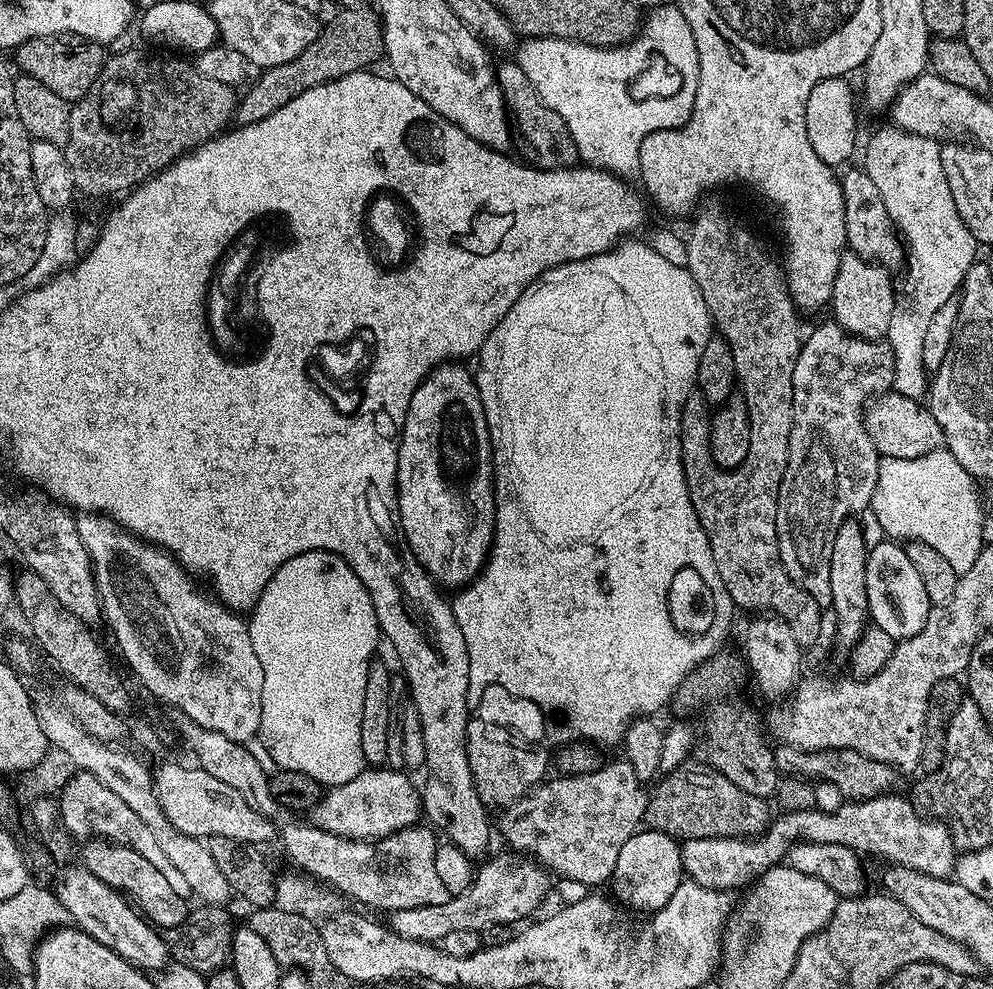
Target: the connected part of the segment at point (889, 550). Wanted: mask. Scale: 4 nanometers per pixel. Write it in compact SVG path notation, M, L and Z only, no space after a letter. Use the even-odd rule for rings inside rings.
M884 542L888 544L873 543L868 549L868 561L866 562L866 594L868 595L868 614L871 623L877 628L886 630L890 638L897 642L909 640L922 626L926 626L926 618L930 611L930 605L926 598L926 586L922 586L922 578L918 570L914 570L914 562L904 552L903 547L896 542Z

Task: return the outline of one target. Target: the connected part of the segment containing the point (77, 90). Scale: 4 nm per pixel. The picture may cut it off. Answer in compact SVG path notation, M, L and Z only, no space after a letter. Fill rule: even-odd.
M36 36L33 40L22 42L15 49L15 67L30 78L38 78L42 86L50 86L58 98L75 102L83 98L86 90L94 86L98 74L104 69L106 52L101 45L81 36Z

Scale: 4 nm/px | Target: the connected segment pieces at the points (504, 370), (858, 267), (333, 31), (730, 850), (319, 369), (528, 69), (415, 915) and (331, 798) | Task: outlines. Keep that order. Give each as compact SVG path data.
M628 238L623 242L617 243L611 252L603 252L601 256L591 256L590 258L582 258L578 262L570 262L554 266L550 270L546 270L534 282L530 282L530 286L525 288L524 292L518 298L518 302L514 302L514 306L506 314L506 318L502 318L502 322L498 322L498 326L494 326L494 330L490 330L490 334L486 338L486 342L481 346L478 359L475 361L474 375L476 377L476 385L478 386L478 394L482 398L482 406L486 414L486 422L488 423L488 433L490 434L490 442L492 443L492 483L496 493L496 533L492 536L492 551L488 557L487 564L484 565L480 575L472 581L471 584L464 585L455 593L456 597L451 597L452 613L458 622L458 626L462 630L462 634L466 638L466 646L468 654L472 658L472 676L470 678L470 686L468 687L469 701L474 702L482 694L482 690L486 690L490 686L497 684L498 686L510 690L510 694L514 694L518 698L526 698L532 700L540 707L545 714L557 712L564 719L564 725L561 728L551 729L550 736L554 739L568 742L595 742L600 744L616 744L619 745L624 739L624 731L631 726L633 720L651 717L652 712L656 712L659 708L664 708L667 704L673 703L676 691L679 690L681 682L690 675L698 665L715 656L717 652L725 647L724 639L728 636L728 631L732 628L732 612L734 613L734 605L731 596L720 596L720 614L717 617L716 628L708 636L694 636L689 638L683 631L676 629L676 624L672 621L672 612L670 601L664 596L664 588L671 588L668 580L678 580L681 575L688 569L691 564L696 564L696 572L699 568L708 568L708 576L720 576L720 572L716 569L716 559L711 554L710 546L706 534L702 530L700 520L696 516L696 511L692 505L691 498L688 496L687 482L684 480L683 462L680 457L680 417L684 409L685 400L693 395L694 385L696 382L696 371L698 370L698 362L702 358L702 350L706 350L706 342L712 339L714 335L714 325L712 315L708 312L706 302L702 298L702 290L698 290L698 286L694 282L694 278L688 273L687 268L682 266L674 266L674 262L666 262L666 258L662 258L662 254L658 254L652 249L651 243L644 244L637 238Z
M851 250L845 251L834 278L831 319L852 336L861 336L864 340L884 340L889 335L890 318L898 307L898 296L892 293L892 280L888 276L891 276L889 269L864 260Z
M341 7L337 16L327 25L298 58L290 62L282 62L282 66L263 69L260 77L247 85L248 93L241 95L238 100L235 119L240 124L253 124L262 122L262 118L270 118L274 110L286 106L290 98L298 98L308 88L322 86L331 80L342 78L346 74L363 72L369 67L371 60L380 60L384 51L384 33L382 24L371 11L364 12L363 7Z
M883 794L865 800L849 799L833 812L823 812L817 808L780 812L763 832L751 838L742 836L690 838L680 844L685 877L703 888L717 888L720 892L731 893L732 888L745 887L744 889L747 889L755 884L762 874L766 874L771 868L777 867L785 859L788 846L797 843L834 843L852 848L859 854L869 852L872 856L881 856L882 859L888 860L884 862L892 866L918 870L922 874L930 874L931 876L951 877L956 866L958 853L952 841L952 835L948 833L948 825L917 812L911 799L904 797L903 800L902 797L894 795Z
M352 328L352 332L340 336L340 340L316 340L316 344L308 348L308 356L304 356L304 373L307 375L304 388L308 388L308 392L316 388L320 400L332 408L332 416L340 416L340 420L356 420L360 408L364 408L364 400L368 400L368 380L372 380L372 368L376 368L376 356L380 356L380 340L376 340L372 332L376 332L376 328Z
M666 2L661 8L653 8L647 13L646 19L641 23L637 33L631 40L617 44L615 48L599 48L593 44L583 44L577 40L563 40L553 36L537 36L523 41L524 45L517 50L514 56L514 63L526 74L528 81L538 90L542 102L550 106L566 122L569 132L574 134L577 153L584 152L628 152L634 154L642 146L642 138L646 134L657 132L658 130L670 130L671 128L680 128L690 118L694 110L694 98L698 90L698 78L700 77L700 68L698 62L698 46L694 46L694 34L690 34L690 25L686 23L686 18L682 18L682 10L677 8L675 3Z
M504 850L501 856L496 856L493 860L487 860L483 861L485 864L481 868L479 865L472 884L466 886L466 890L449 895L446 902L391 913L392 931L402 938L438 942L453 930L474 930L480 933L486 930L486 926L494 926L494 922L515 925L516 920L530 915L543 902L544 895L550 892L550 873L535 860L508 850Z
M368 766L363 772L359 772L350 782L329 787L323 793L310 811L311 823L316 827L326 830L330 834L349 836L352 840L378 840L381 836L389 836L403 828L413 827L416 819L422 816L422 796L412 785L409 773L404 770L397 770L391 766Z

